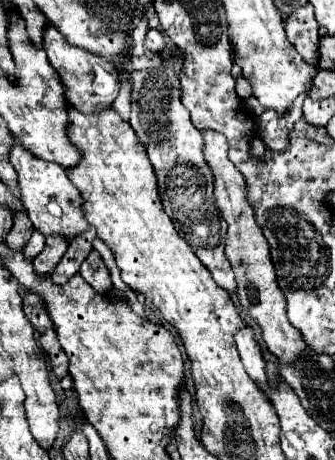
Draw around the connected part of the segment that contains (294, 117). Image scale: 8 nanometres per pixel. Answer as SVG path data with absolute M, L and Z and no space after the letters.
M301 95L299 99L295 99L295 103L291 105L291 113L285 115L285 117L279 117L271 109L263 111L257 117L257 131L259 131L259 137L263 139L263 143L267 145L267 149L271 149L271 151L283 151L283 149L287 149L289 131L293 129L295 121L299 121L303 117L303 113L301 113L303 99L305 99L305 95Z

